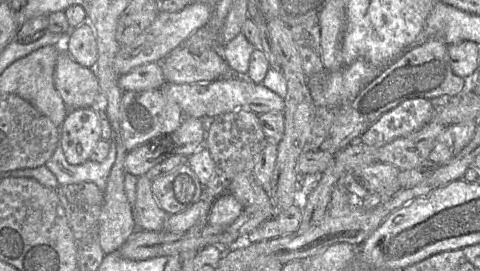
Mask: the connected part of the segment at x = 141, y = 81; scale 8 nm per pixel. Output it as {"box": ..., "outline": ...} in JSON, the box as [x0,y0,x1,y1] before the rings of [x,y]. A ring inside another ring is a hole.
{"box":[118,63,166,93],"outline":[[[148,63],[119,76],[118,84],[123,93],[161,88],[166,82],[160,63]]]}

